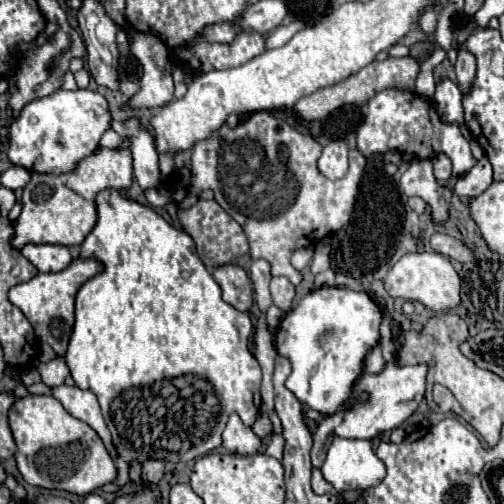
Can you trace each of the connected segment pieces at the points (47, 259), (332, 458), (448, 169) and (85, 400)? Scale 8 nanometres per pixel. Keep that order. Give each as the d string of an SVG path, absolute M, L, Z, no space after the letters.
M24 244L22 256L40 272L60 272L72 262L70 250L60 244Z
M334 438L332 444L330 444L330 448L328 448L328 456L324 460L322 474L334 486L334 490L338 494L342 494L346 490L368 490L368 488L380 484L384 480L384 474L386 474L386 466L376 456L370 440Z
M438 154L432 162L434 162L434 174L436 174L436 180L448 182L450 176L452 176L452 162L450 162L450 158L446 158L444 154Z
M54 386L50 388L50 394L54 398L58 398L62 402L62 406L78 420L90 424L98 436L102 438L102 442L106 444L106 448L110 450L112 456L116 456L116 450L112 450L112 442L110 442L110 434L108 434L108 428L106 428L106 422L102 418L102 412L100 412L100 404L96 400L96 396L90 392L90 390L80 390L78 386Z

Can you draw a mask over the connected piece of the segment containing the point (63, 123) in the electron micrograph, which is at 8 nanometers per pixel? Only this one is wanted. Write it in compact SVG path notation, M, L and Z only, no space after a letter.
M56 90L50 96L30 100L10 124L8 158L30 172L64 174L80 158L98 150L100 136L110 128L110 110L102 94L94 90Z

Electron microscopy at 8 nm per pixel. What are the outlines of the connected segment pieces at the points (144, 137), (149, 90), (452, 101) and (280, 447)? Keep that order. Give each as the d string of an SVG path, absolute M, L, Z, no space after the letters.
M126 120L124 124L112 124L122 138L130 138L130 150L134 156L134 178L142 190L158 188L162 176L158 170L158 152L154 148L154 138L146 128L140 128L138 120Z
M122 26L128 34L130 52L142 60L144 74L140 78L140 90L130 98L130 108L146 110L154 106L164 106L174 98L172 76L164 70L166 64L166 46L160 38L152 34L136 32L128 26Z
M440 78L436 82L436 92L434 92L434 106L436 112L440 114L442 122L456 122L464 124L464 110L462 110L462 94L458 86L450 78Z
M272 434L270 436L270 446L268 446L268 450L266 450L270 456L274 456L274 458L282 458L282 452L284 452L284 440L282 440L282 436L278 436L278 434Z

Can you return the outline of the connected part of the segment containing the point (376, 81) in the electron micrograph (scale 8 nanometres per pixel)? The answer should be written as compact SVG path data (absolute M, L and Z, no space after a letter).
M388 56L386 60L374 60L370 62L366 68L362 68L360 72L348 76L346 80L338 82L338 84L332 84L332 86L326 86L326 88L320 88L316 90L314 94L310 96L304 96L300 98L296 104L294 104L294 110L298 112L298 116L302 120L324 120L330 112L334 112L336 108L344 106L344 104L364 104L368 102L374 94L378 94L380 90L386 90L386 88L400 88L400 90L410 90L414 92L414 80L416 80L416 74L418 74L418 60L416 58L392 58Z

